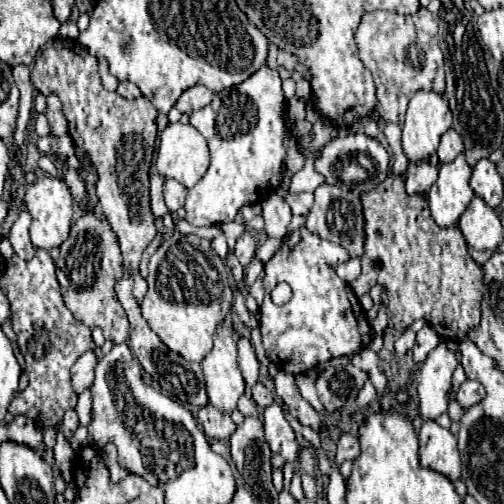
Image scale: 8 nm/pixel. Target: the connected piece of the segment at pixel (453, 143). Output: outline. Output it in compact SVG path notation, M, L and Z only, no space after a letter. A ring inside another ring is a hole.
M448 129L444 135L442 135L442 141L440 141L440 147L438 147L438 159L440 163L450 163L456 159L458 153L464 151L464 143L462 143L462 137L454 131L454 129Z

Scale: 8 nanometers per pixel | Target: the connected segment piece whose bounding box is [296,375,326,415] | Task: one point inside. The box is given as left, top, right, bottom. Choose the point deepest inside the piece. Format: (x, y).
(306, 386)

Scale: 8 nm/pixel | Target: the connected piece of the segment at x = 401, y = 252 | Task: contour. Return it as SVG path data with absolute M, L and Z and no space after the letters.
M390 173L380 185L372 191L360 195L364 207L364 255L362 259L362 273L352 283L352 289L358 297L362 297L370 287L380 285L386 293L386 307L392 313L394 329L404 331L412 321L424 319L442 339L462 343L468 339L468 331L478 327L482 311L480 301L484 295L482 283L482 269L470 257L466 239L458 225L452 227L438 227L430 215L428 199L424 195L408 195L404 189L404 175Z

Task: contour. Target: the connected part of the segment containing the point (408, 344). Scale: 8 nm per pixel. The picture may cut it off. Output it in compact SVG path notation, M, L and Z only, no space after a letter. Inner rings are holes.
M408 327L394 344L396 355L404 355L411 350L415 343L415 337L416 333Z

